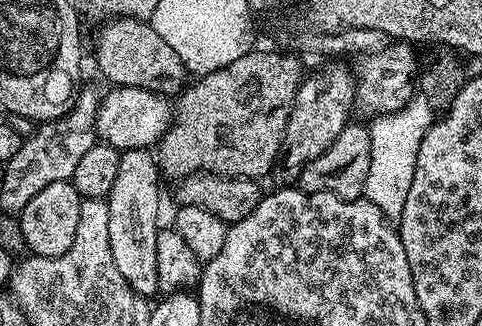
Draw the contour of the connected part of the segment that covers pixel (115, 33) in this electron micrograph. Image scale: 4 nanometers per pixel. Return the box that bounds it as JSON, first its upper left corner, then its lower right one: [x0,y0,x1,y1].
[96,18,188,97]

